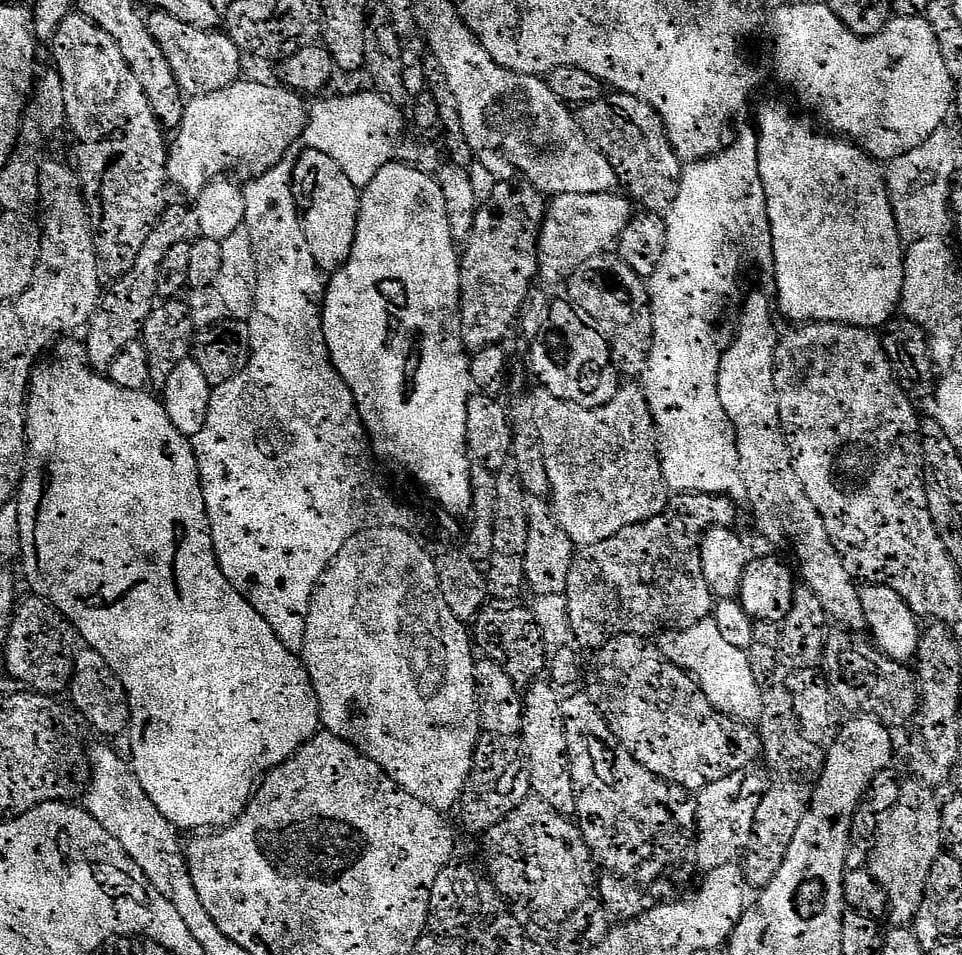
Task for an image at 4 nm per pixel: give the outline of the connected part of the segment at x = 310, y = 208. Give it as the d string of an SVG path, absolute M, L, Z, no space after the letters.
M331 162L326 166L319 170L315 180L310 172L302 180L306 185L302 192L308 196L308 206L306 208L305 205L301 220L306 241L317 266L323 273L331 274L340 271L353 252L362 194L340 167Z

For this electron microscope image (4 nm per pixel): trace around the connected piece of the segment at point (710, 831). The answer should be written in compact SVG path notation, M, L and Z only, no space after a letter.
M753 762L739 773L739 788L732 782L719 780L697 792L696 800L696 844L694 858L697 866L709 874L716 870L735 867L747 855L752 841L753 826L757 818L758 806L773 785L775 771L764 762Z

